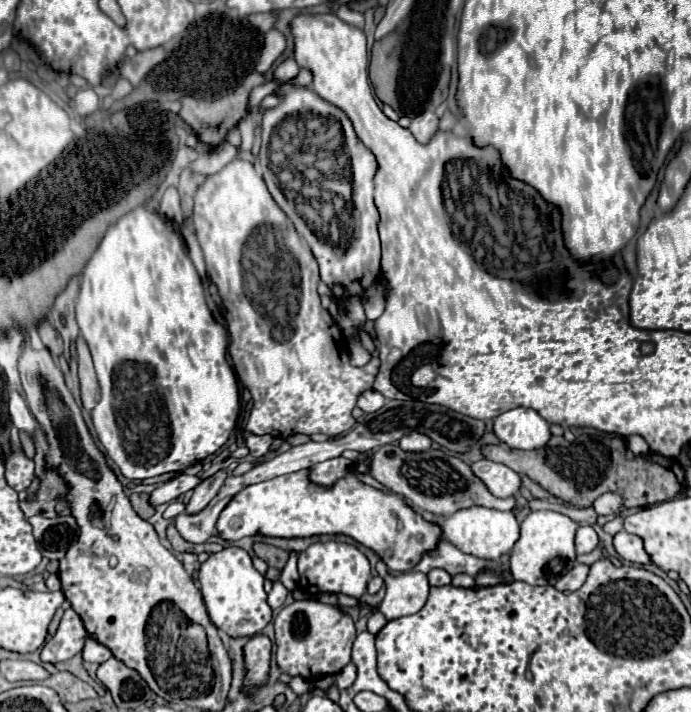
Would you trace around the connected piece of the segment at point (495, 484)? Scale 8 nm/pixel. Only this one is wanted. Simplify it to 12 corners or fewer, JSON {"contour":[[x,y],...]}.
{"contour":[[481,459],[470,469],[494,497],[512,497],[520,475]]}

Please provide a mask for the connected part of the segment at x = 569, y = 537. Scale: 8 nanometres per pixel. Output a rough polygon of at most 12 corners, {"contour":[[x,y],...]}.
{"contour":[[556,511],[520,523],[510,571],[556,585],[576,565],[578,525]]}

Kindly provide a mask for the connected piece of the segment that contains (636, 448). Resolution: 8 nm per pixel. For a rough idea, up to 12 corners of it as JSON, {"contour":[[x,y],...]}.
{"contour":[[638,435],[626,439],[634,455],[644,455],[650,451],[648,443]]}

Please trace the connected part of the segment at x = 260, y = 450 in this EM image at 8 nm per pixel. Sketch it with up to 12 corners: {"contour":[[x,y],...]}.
{"contour":[[250,435],[246,437],[246,447],[254,459],[268,453],[272,443],[270,435]]}

